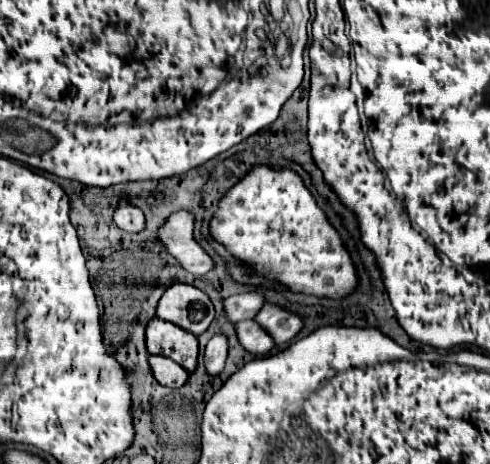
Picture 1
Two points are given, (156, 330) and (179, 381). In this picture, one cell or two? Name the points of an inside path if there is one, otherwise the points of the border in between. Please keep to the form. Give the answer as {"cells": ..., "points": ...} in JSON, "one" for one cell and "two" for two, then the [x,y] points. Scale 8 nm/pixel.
{"cells":"two","points":[[150,354],[156,356],[160,355],[162,358],[172,359],[172,362],[179,364],[181,367],[183,367],[183,369],[186,372],[190,373]]}

